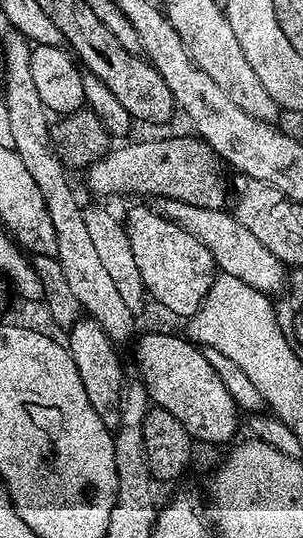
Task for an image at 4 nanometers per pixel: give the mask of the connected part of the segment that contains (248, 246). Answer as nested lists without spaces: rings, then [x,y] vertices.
[[[169,196],[156,199],[153,207],[166,220],[181,226],[185,234],[193,234],[193,238],[197,238],[197,242],[201,242],[201,246],[209,250],[216,269],[222,275],[241,278],[245,286],[253,286],[253,290],[264,294],[279,294],[284,291],[285,265],[276,256],[269,254],[269,250],[265,250],[265,246],[261,246],[256,236],[249,234],[249,230],[245,230],[245,226],[241,226],[239,219],[230,211],[193,206],[193,202],[181,202]]]

